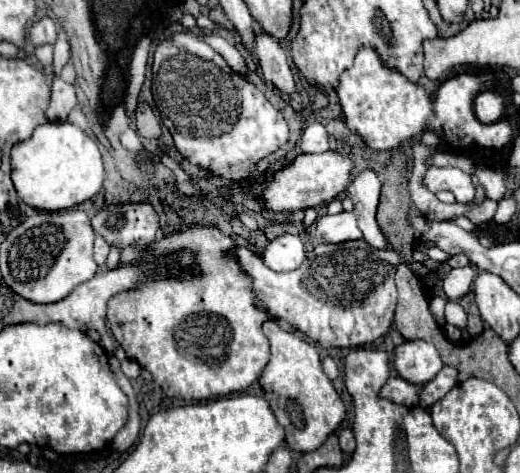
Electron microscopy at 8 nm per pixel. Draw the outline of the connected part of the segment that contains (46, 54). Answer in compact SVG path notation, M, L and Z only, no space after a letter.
M43 45L43 47L35 47L35 55L43 65L51 65L53 63L53 45Z

